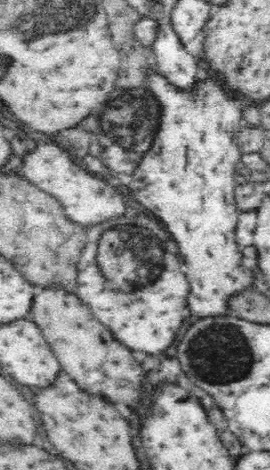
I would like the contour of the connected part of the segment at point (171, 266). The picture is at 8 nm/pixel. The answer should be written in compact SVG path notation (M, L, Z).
M165 254L165 264L163 264L163 272L155 268L153 274L158 277L153 282L153 286L148 284L131 284L132 290L113 290L105 288L105 290L97 290L89 294L89 286L83 286L81 298L85 298L85 302L89 302L91 312L95 314L95 318L109 326L113 336L129 346L131 350L141 350L141 352L149 352L149 354L159 354L165 348L171 346L181 322L183 322L183 308L187 308L187 296L189 296L189 282L185 278L185 274L181 272L181 260L175 254Z

